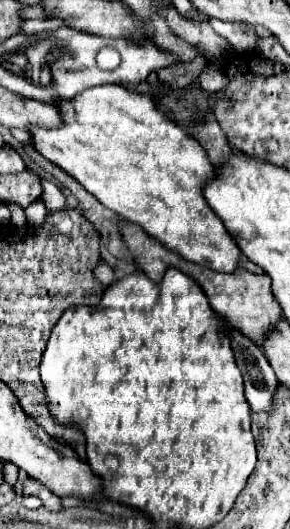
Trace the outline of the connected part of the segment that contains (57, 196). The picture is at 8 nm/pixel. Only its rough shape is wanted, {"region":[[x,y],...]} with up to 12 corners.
{"region":[[39,174],[43,202],[49,212],[65,210],[57,184]]}

